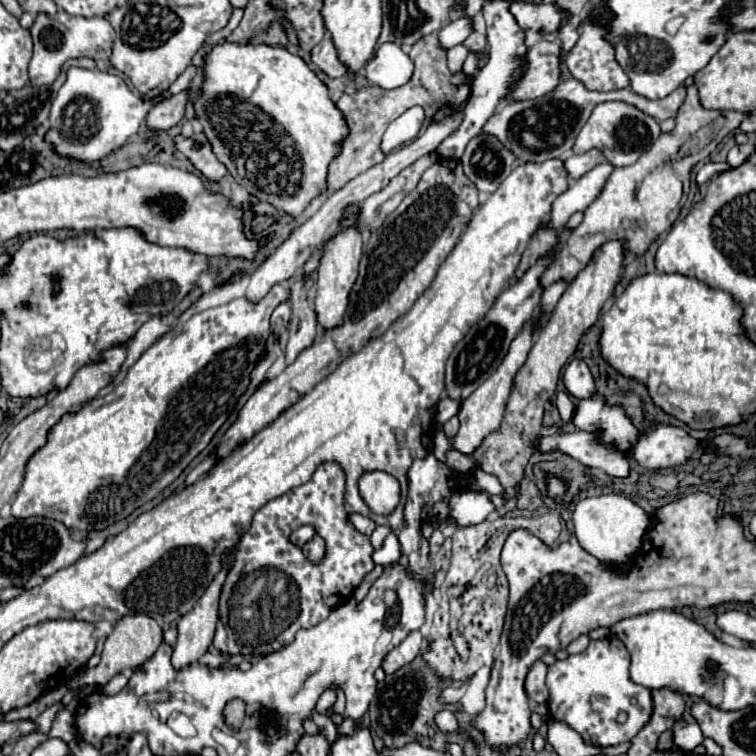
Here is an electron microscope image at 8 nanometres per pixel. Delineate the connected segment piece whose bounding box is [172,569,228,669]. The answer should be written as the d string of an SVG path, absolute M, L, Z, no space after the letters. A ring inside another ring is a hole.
M222 569L198 603L178 621L178 641L172 653L174 669L198 663L198 659L212 645L212 637L218 623L218 599L228 569Z

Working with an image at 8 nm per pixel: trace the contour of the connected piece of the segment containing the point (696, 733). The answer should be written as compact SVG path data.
M678 721L672 727L674 733L674 741L680 749L684 751L692 751L696 745L700 745L704 741L704 735L700 731L700 727L696 723L686 723L686 721Z

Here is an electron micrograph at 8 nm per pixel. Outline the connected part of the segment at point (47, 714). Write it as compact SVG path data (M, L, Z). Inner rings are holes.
M56 703L56 705L50 706L40 715L40 717L38 717L38 719L36 719L36 724L43 734L49 733L56 713L58 713L60 709L66 709L66 705L64 705L64 703Z

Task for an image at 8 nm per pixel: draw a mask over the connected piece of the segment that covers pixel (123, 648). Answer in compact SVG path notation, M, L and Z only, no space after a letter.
M148 615L122 617L122 621L114 625L114 631L110 633L110 637L104 643L102 661L94 669L88 669L84 675L76 677L68 687L76 689L82 683L84 685L106 685L114 675L118 675L118 673L122 673L126 669L134 669L134 667L144 665L156 653L156 649L160 647L162 641L164 641L162 639L162 629L152 617L148 617Z

